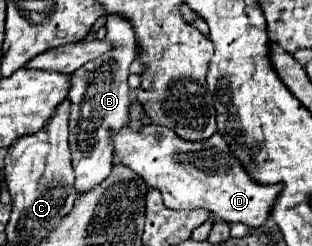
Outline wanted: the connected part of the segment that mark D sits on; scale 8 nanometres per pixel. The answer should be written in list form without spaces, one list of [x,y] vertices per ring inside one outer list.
[[[124,126],[110,132],[116,162],[134,170],[150,188],[162,192],[164,206],[172,210],[204,208],[216,218],[226,222],[242,222],[250,228],[262,226],[268,218],[274,198],[282,190],[278,184],[256,184],[234,158],[228,144],[220,134],[214,134],[206,142],[186,142],[164,126],[142,126],[134,130]]]

